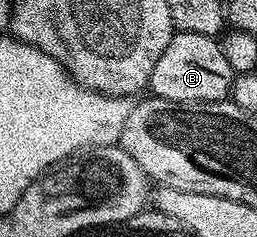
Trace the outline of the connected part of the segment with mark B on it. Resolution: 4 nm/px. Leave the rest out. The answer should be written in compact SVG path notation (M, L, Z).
M176 30L165 45L165 53L153 65L149 91L152 96L178 103L222 103L231 94L232 78L222 42L216 36Z

